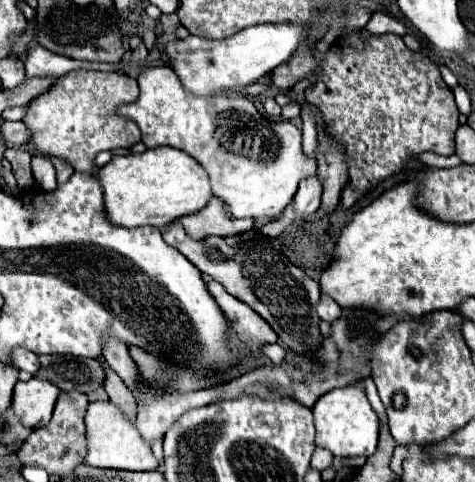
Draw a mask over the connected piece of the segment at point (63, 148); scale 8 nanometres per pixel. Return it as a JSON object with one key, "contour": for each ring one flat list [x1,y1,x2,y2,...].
{"contour":[[69,71,59,77,55,85,35,97,27,105,23,123,27,125,31,137,29,147,37,153,53,155,67,161,75,171,95,173,97,167,93,159,97,153,107,149,125,147,141,141,141,133,135,121,115,115,119,105,135,101,139,95,137,81,125,73,103,73,103,71]]}

